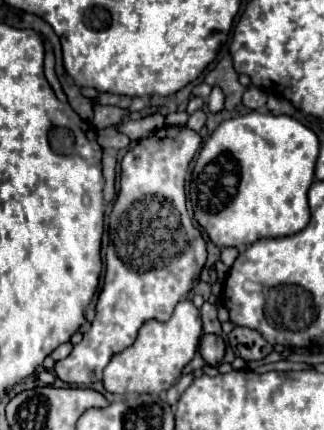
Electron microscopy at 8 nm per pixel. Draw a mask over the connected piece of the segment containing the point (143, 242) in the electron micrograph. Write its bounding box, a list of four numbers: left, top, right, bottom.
[53,126,207,386]

